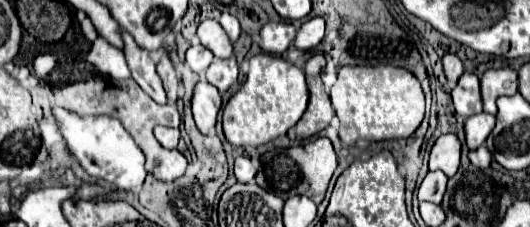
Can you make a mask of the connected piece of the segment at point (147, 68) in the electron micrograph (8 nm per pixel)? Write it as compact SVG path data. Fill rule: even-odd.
M120 32L122 34L122 40L124 40L124 58L126 58L126 64L128 68L132 70L132 78L140 84L140 88L152 98L156 100L158 104L166 104L166 92L162 88L162 82L160 82L160 76L156 74L156 64L150 56L150 52L142 52L142 48L138 48L134 44L134 38L128 34L128 32Z

